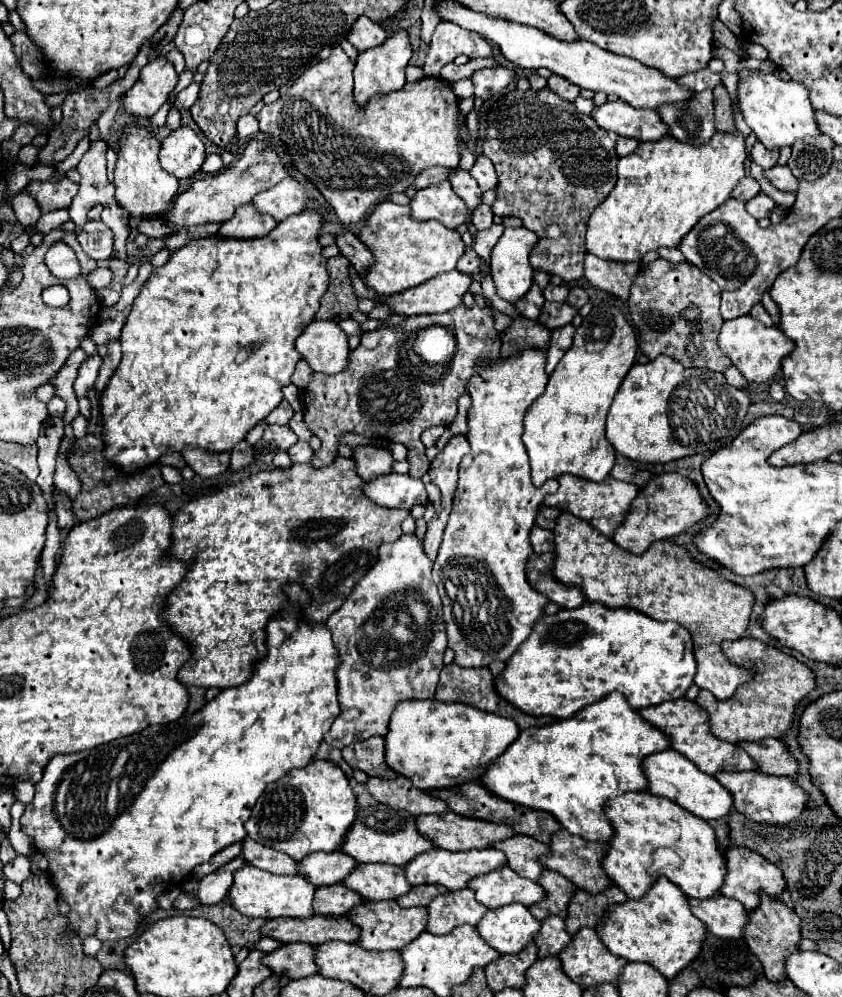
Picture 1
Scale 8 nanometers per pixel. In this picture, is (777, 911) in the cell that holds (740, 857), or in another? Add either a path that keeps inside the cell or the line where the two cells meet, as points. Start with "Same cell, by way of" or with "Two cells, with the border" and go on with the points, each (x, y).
Two cells, with the border (747, 912), (751, 911), (752, 909), (755, 909), (760, 904), (760, 896), (758, 895), (760, 891), (765, 891), (769, 896), (778, 898)

